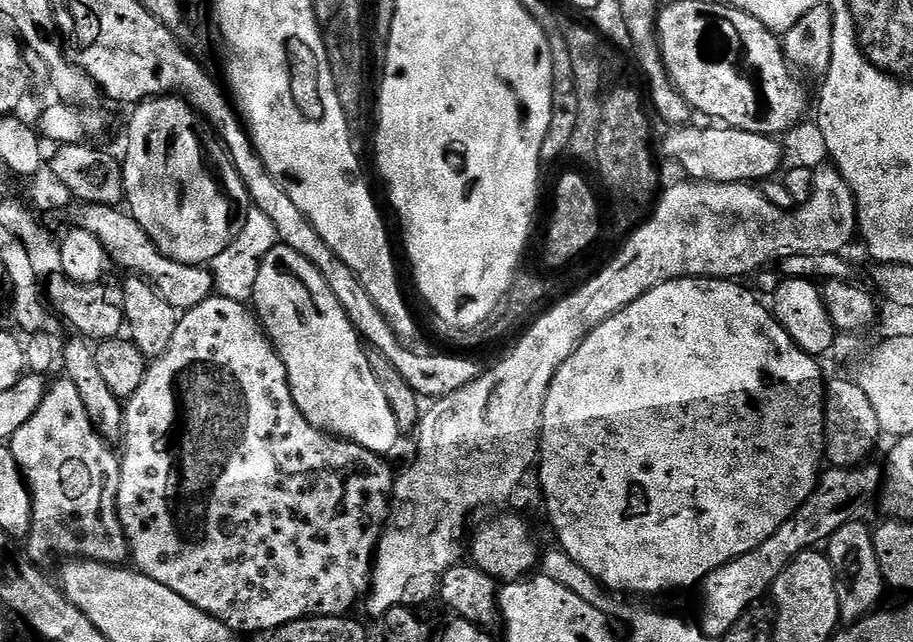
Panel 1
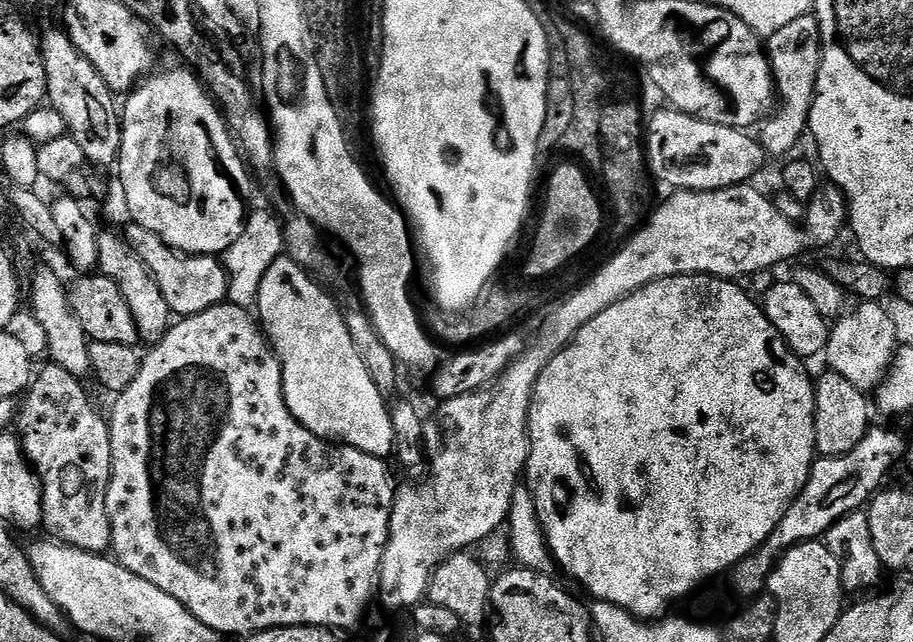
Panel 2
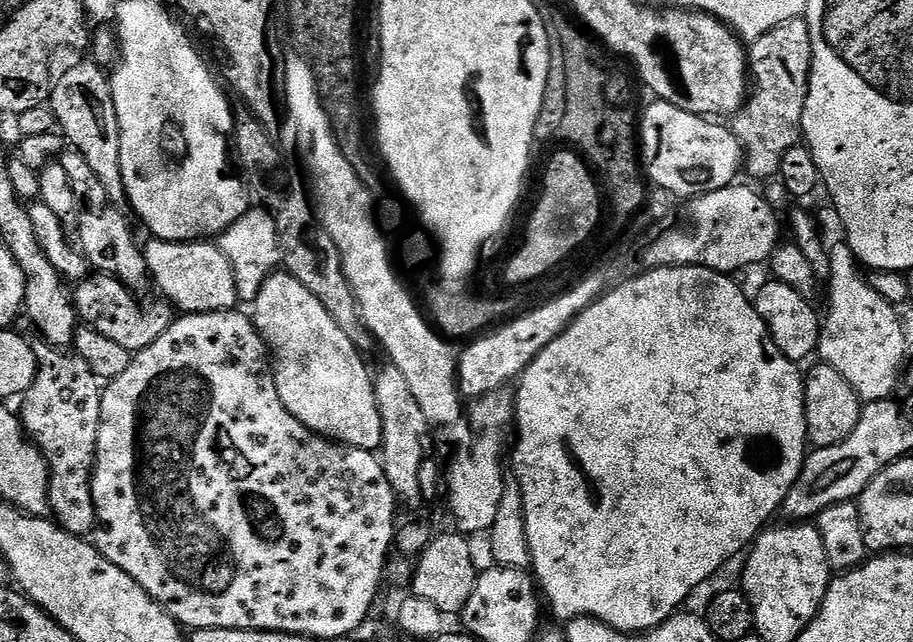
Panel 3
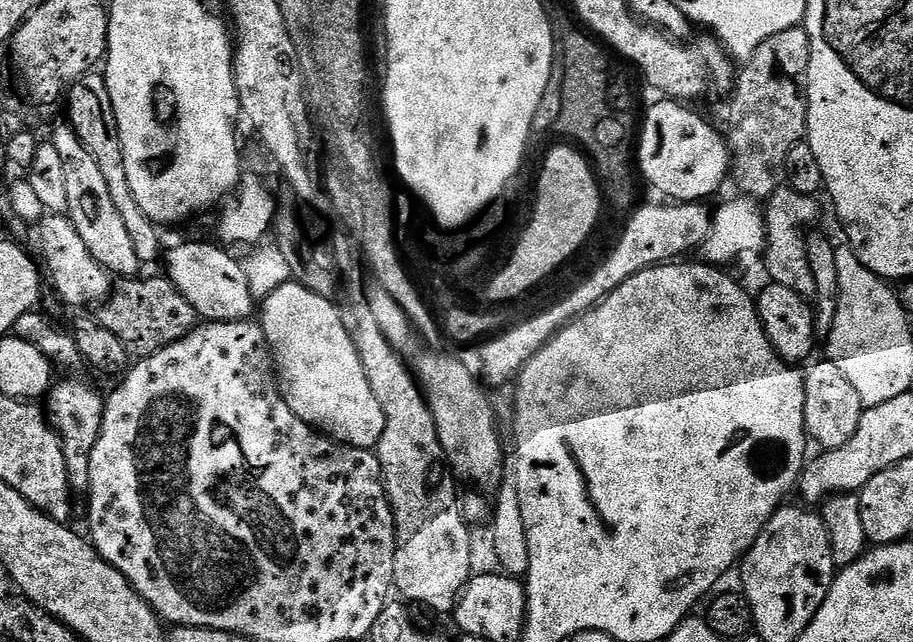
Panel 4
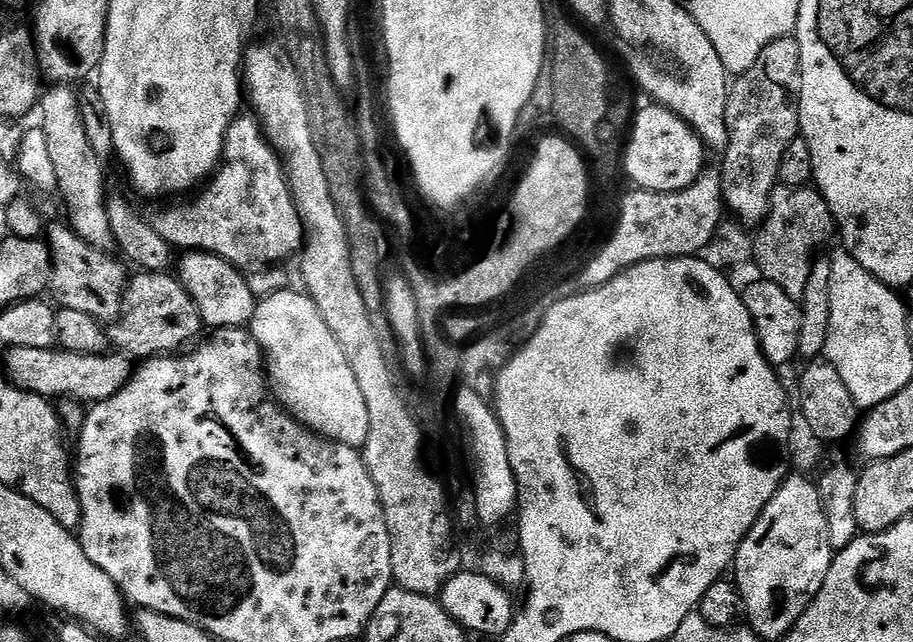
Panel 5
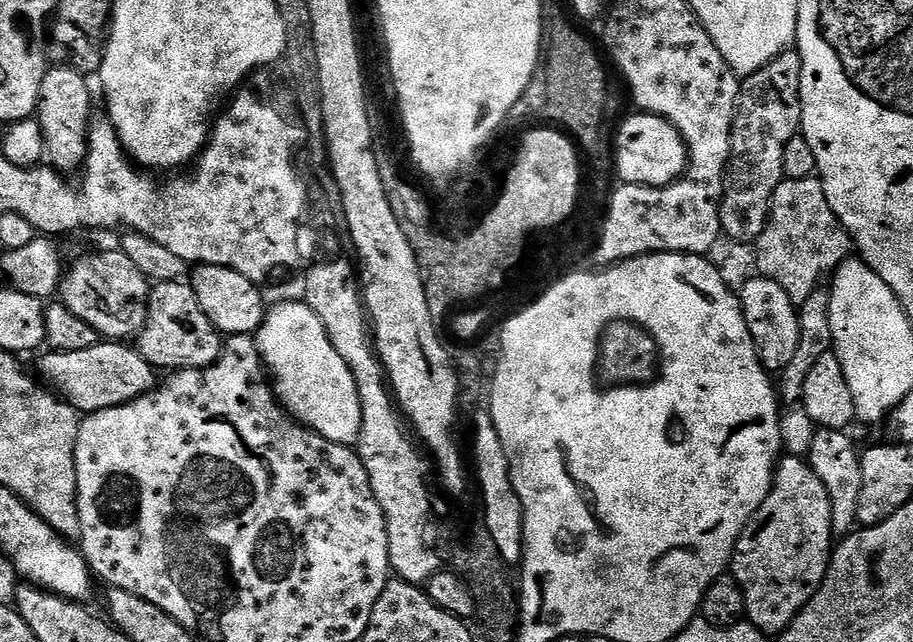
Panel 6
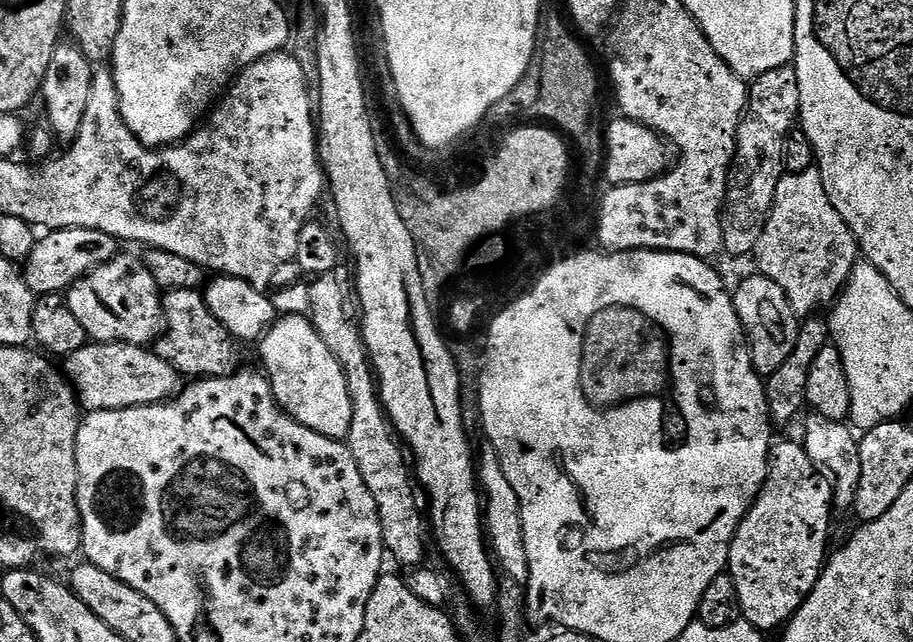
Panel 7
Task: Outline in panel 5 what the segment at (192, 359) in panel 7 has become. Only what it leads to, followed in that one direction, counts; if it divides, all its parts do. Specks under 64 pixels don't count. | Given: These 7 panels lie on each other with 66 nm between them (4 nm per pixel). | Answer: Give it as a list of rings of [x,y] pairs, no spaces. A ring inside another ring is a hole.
[[[137,271],[135,275],[124,290],[123,312],[108,328],[109,341],[115,347],[117,344],[121,353],[140,362],[179,353],[199,341],[200,328],[205,327],[204,319],[198,314],[194,298],[182,287],[179,279],[168,272]]]

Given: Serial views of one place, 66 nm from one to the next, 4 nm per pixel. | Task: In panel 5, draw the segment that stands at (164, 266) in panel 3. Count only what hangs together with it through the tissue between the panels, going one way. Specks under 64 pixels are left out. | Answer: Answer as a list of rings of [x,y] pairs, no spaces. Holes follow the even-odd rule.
[[[185,251],[179,257],[178,279],[180,284],[191,296],[198,306],[198,314],[204,319],[209,329],[242,328],[252,323],[252,315],[258,303],[257,297],[251,293],[245,273],[233,264],[227,264],[209,252]]]

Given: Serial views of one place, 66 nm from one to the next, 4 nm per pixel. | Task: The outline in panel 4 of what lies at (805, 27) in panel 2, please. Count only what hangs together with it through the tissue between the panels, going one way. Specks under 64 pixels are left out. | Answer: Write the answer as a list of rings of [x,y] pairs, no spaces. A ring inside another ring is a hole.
[[[802,26],[791,28],[790,30],[782,30],[782,34],[774,34],[774,38],[766,38],[766,42],[762,42],[762,46],[758,46],[758,50],[754,50],[754,54],[749,60],[743,61],[741,70],[734,80],[734,87],[730,93],[732,101],[728,104],[728,132],[726,128],[726,139],[730,149],[730,176],[736,179],[736,184],[740,187],[741,193],[747,194],[752,198],[767,198],[772,191],[781,187],[782,173],[784,171],[784,163],[786,162],[786,154],[790,154],[790,150],[795,144],[801,143],[805,139],[808,131],[808,102],[805,99],[806,73],[808,71],[808,63],[810,62],[810,38],[808,32]]]

